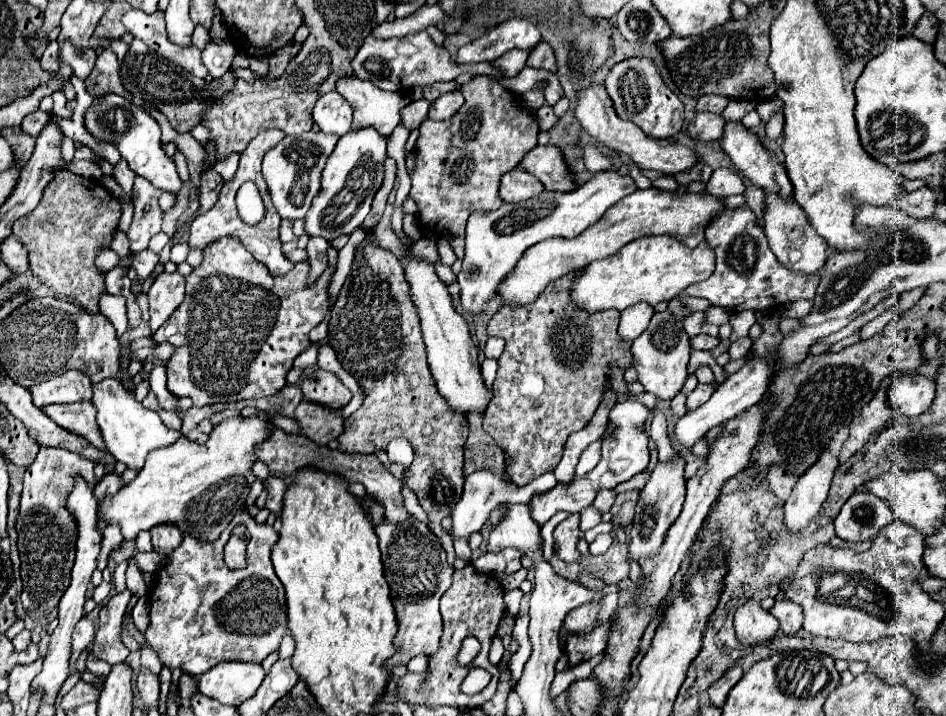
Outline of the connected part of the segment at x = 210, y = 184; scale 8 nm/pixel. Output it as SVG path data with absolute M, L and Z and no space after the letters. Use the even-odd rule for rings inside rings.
M205 170L201 176L201 212L205 212L207 208L211 208L211 204L215 204L215 198L219 194L219 188L223 186L223 178L215 172L215 170Z

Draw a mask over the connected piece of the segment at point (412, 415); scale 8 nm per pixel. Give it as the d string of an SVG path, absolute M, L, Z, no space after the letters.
M369 240L357 248L351 274L341 288L339 300L331 308L327 340L335 350L341 366L359 382L365 392L365 402L361 408L345 420L345 432L339 436L339 450L375 454L377 450L383 450L393 438L407 438L415 450L415 460L405 472L403 486L417 494L419 504L427 516L447 516L451 504L455 504L455 500L459 500L459 492L463 492L463 444L467 440L469 426L467 418L455 416L455 412L447 408L443 396L437 392L427 364L421 320L409 294L409 282L405 280L403 266L389 250L377 248Z

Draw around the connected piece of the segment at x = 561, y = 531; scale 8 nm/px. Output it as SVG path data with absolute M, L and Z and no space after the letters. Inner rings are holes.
M571 514L567 520L563 520L555 532L553 532L553 540L555 540L555 556L563 562L573 562L579 560L579 550L575 548L577 538L579 538L581 530L579 530L579 514Z

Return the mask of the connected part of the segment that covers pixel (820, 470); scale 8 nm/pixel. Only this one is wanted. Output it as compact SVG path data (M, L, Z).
M823 452L819 460L797 480L785 502L785 526L791 534L801 532L819 512L829 494L829 484L837 468L837 458Z

